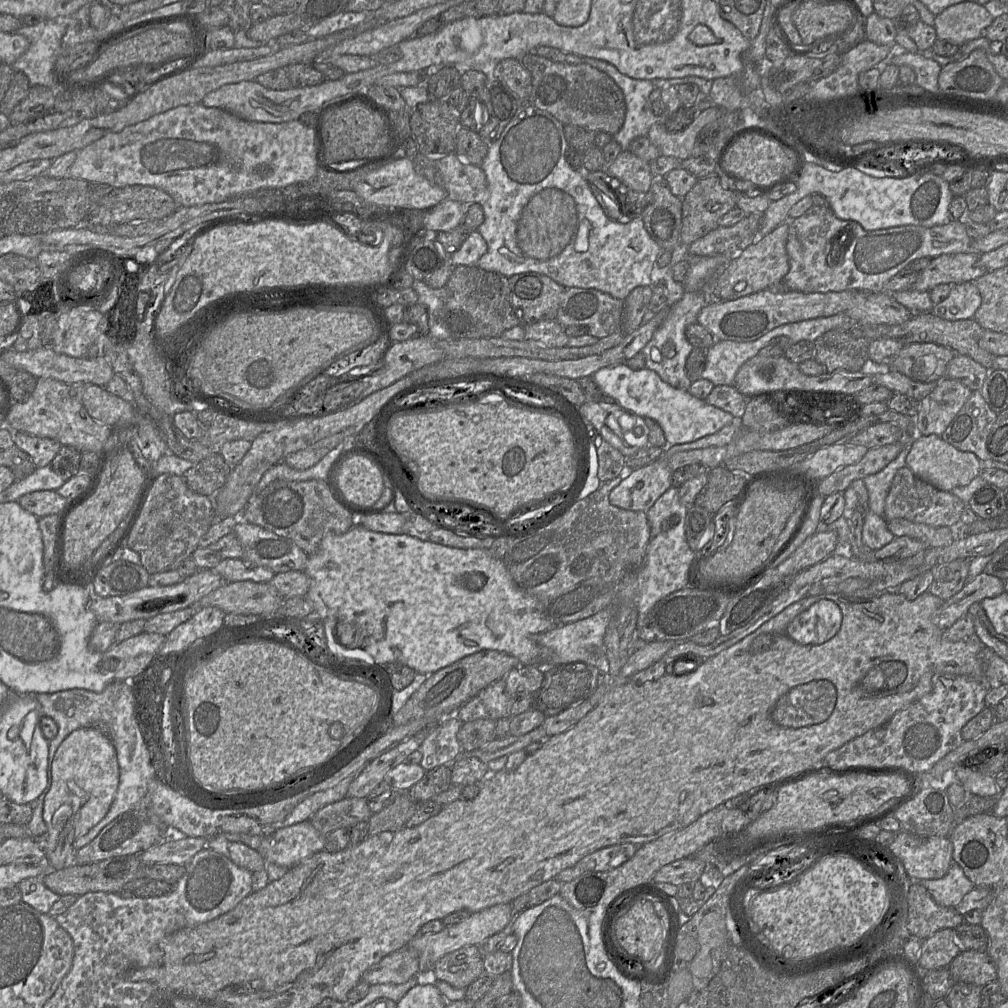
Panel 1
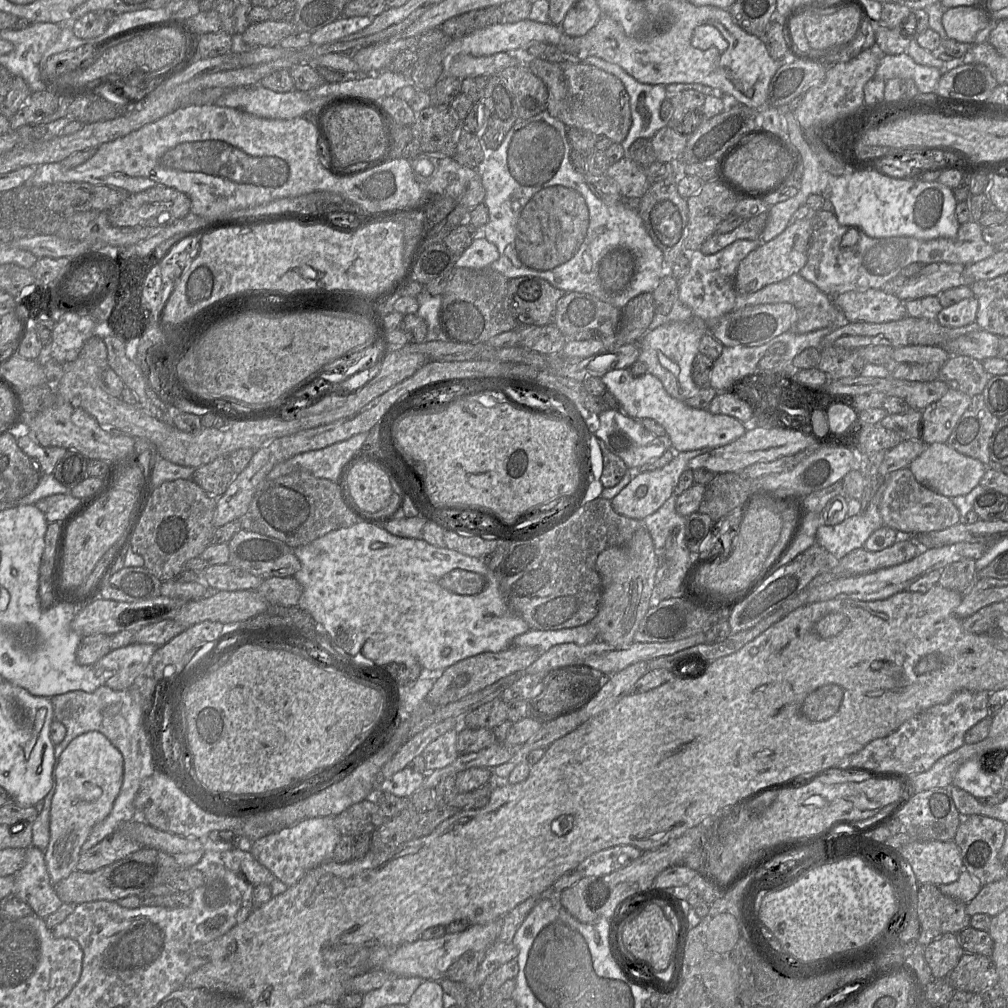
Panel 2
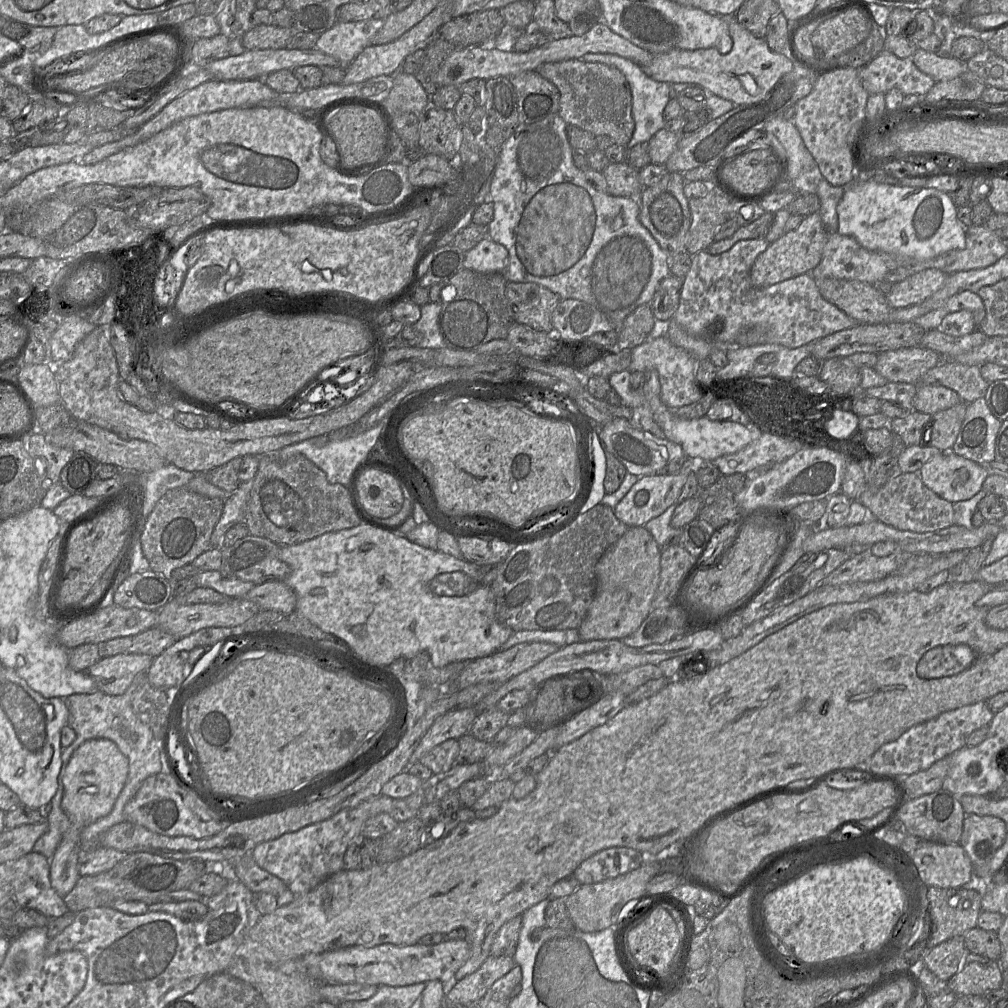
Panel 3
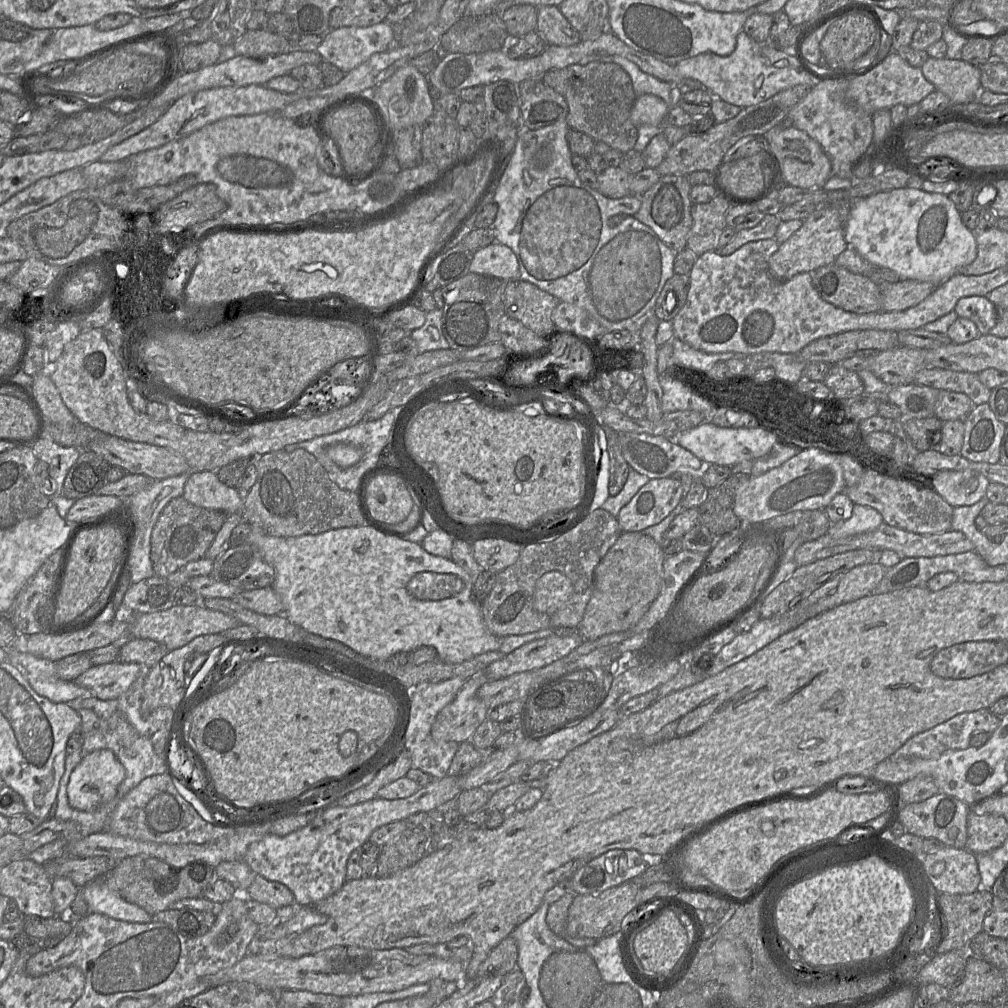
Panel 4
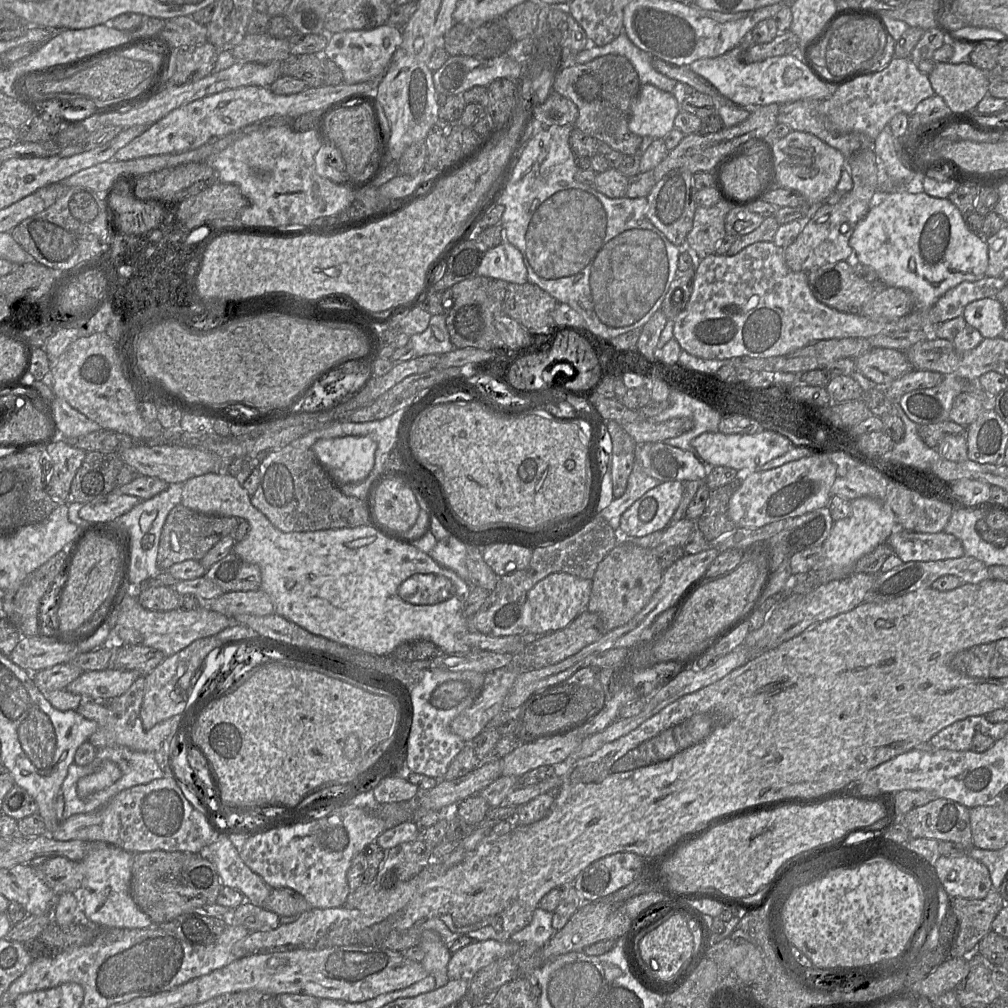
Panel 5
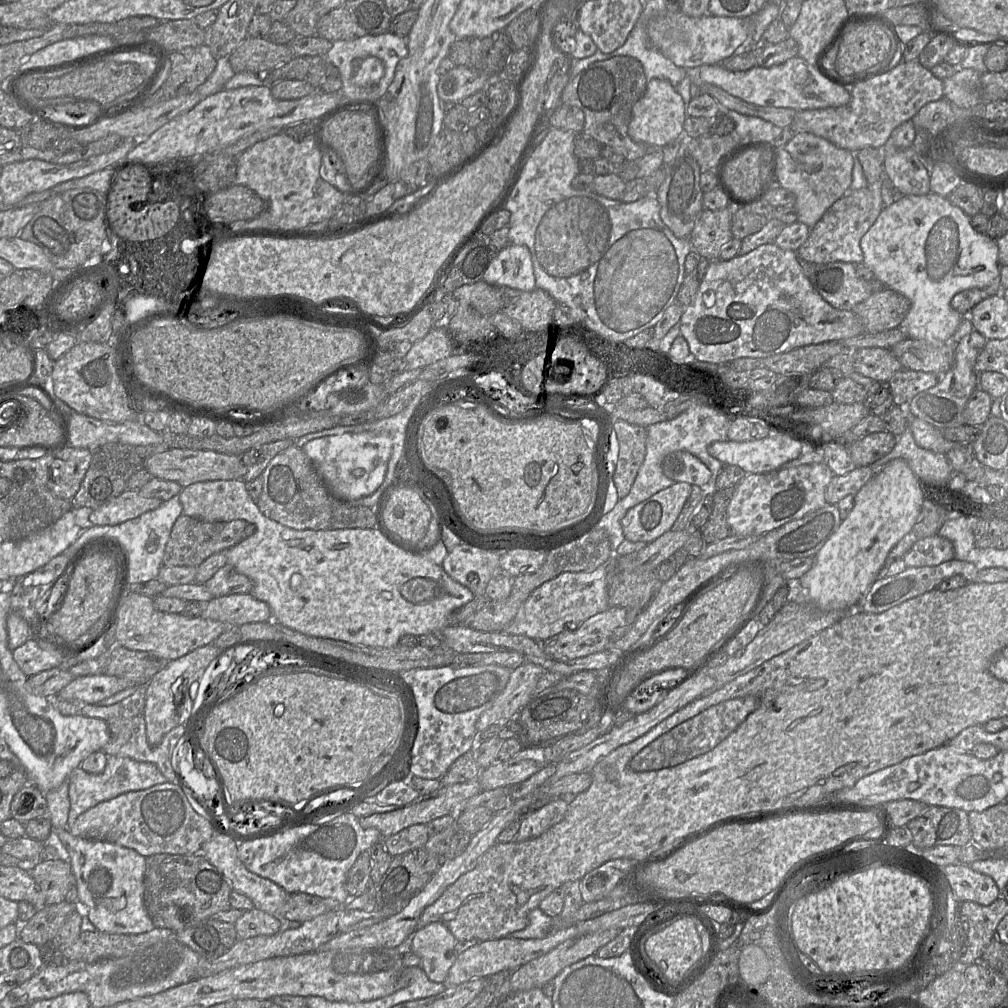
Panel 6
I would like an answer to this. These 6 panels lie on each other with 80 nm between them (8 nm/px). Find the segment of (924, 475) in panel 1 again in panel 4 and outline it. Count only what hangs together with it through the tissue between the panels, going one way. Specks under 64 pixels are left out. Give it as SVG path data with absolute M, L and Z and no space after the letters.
M943 470L931 477L930 487L953 508L970 506L986 495L990 481L972 470Z

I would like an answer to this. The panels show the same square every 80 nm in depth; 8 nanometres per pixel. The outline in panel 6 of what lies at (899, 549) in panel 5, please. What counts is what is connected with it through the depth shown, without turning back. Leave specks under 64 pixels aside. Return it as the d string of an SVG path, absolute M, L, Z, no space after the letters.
M935 534L918 540L904 555L907 567L936 566L954 559L955 551L952 542Z

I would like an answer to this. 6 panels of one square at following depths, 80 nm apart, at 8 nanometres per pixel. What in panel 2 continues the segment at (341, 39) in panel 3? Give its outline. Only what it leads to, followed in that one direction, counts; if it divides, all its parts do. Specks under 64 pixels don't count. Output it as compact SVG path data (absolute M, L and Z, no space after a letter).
M341 16L334 22L327 24L321 29L311 34L311 44L322 45L339 41L347 36L369 26L373 18L363 17L344 17Z

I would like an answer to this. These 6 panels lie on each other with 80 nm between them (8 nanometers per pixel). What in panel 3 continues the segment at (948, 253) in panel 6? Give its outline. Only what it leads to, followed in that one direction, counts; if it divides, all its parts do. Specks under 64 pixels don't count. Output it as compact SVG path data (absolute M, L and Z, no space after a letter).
M861 174L842 187L844 193L837 204L838 233L853 237L867 250L926 261L965 248L966 229L957 218L957 207L945 192L880 183Z

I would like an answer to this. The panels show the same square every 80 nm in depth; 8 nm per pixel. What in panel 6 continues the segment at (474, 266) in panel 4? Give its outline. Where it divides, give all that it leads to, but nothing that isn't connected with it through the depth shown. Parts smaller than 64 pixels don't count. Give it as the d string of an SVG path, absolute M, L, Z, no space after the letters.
M511 244L501 250L488 265L483 281L496 287L534 290L535 276L529 249Z

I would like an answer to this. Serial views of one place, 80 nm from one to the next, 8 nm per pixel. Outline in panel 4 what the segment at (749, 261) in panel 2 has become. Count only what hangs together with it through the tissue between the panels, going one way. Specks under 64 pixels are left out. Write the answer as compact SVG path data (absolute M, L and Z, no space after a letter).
M849 204L844 207L820 206L802 226L785 242L779 244L777 251L769 259L769 271L778 280L788 280L798 273L812 272L820 267L834 263L837 256L847 247L844 238Z

